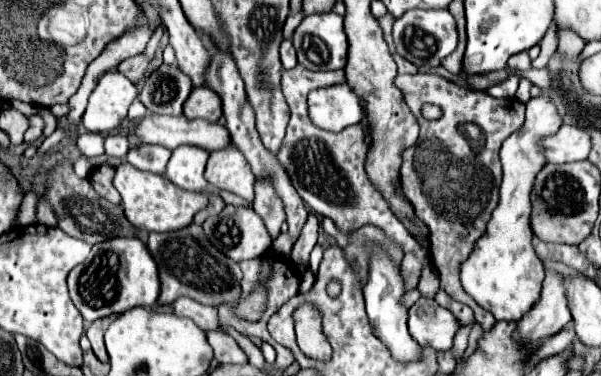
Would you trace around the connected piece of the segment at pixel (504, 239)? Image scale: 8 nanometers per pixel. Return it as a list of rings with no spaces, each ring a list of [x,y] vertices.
[[[529,70],[525,72],[535,86],[541,88],[539,98],[531,98],[527,102],[525,124],[513,132],[501,146],[501,164],[503,164],[503,182],[501,182],[501,200],[495,208],[487,234],[477,240],[475,250],[469,254],[465,264],[461,264],[461,284],[469,296],[475,298],[481,308],[489,310],[495,320],[519,322],[541,296],[541,286],[545,278],[545,268],[537,258],[531,246],[531,200],[529,194],[533,190],[533,182],[537,172],[545,166],[545,156],[541,142],[547,136],[553,136],[563,124],[557,106],[551,100],[553,76],[549,70]]]

